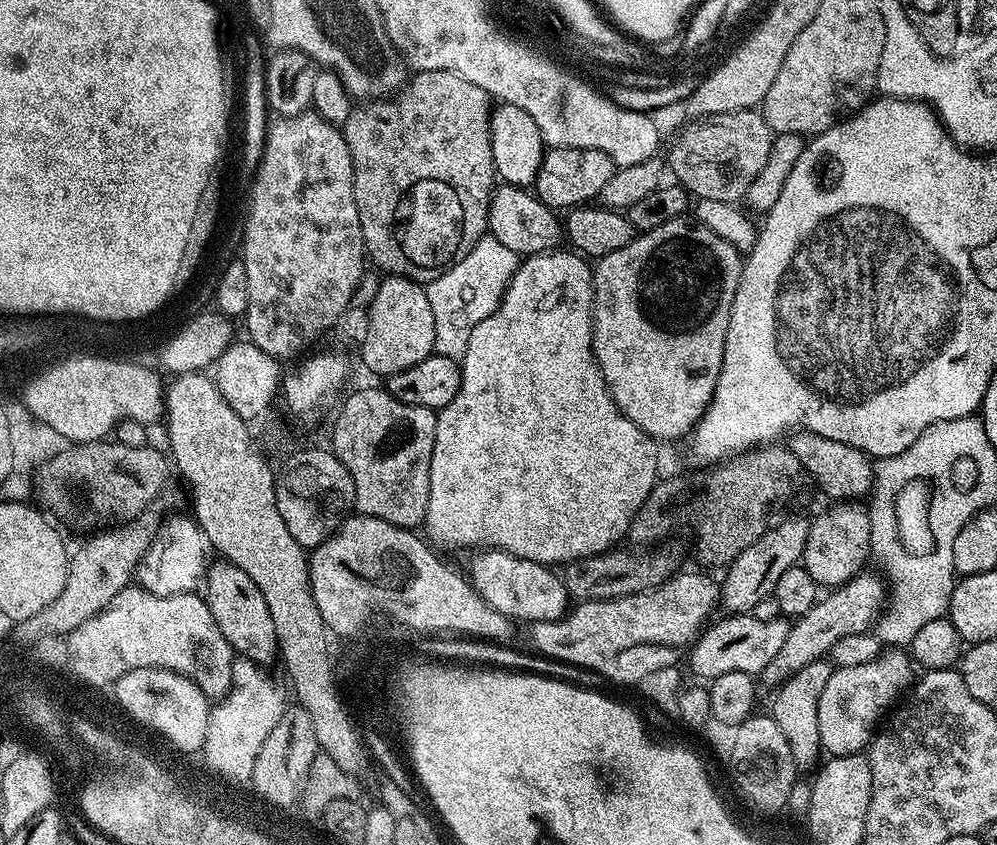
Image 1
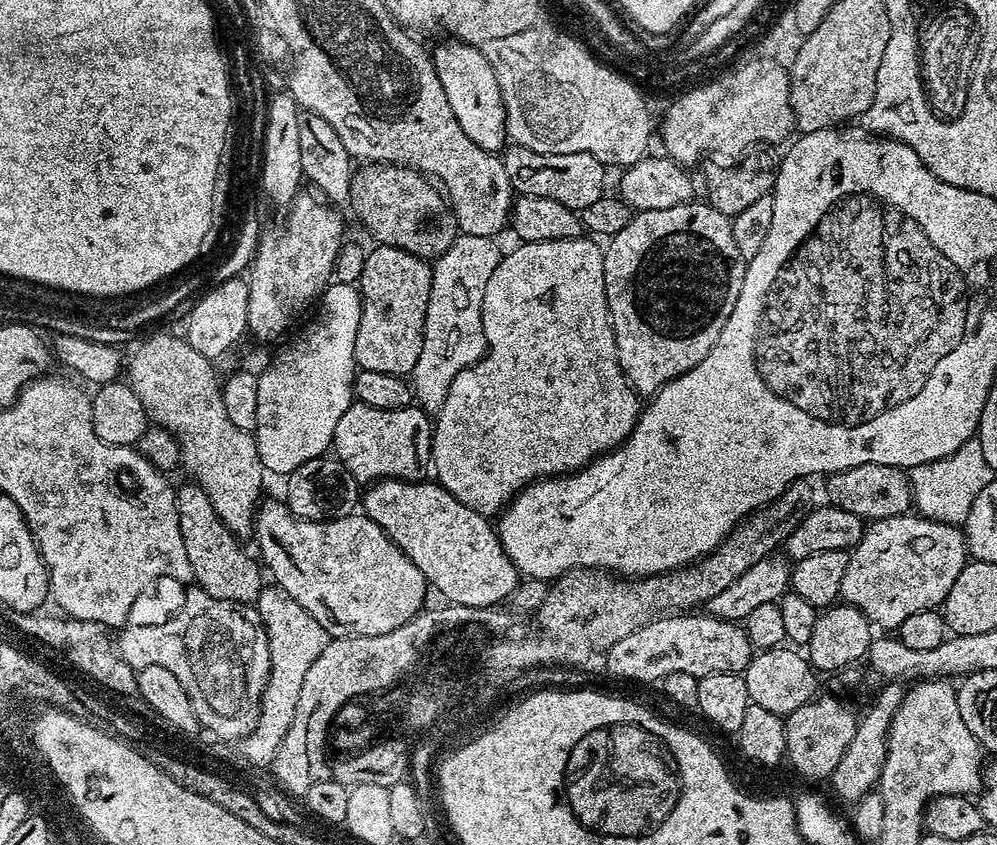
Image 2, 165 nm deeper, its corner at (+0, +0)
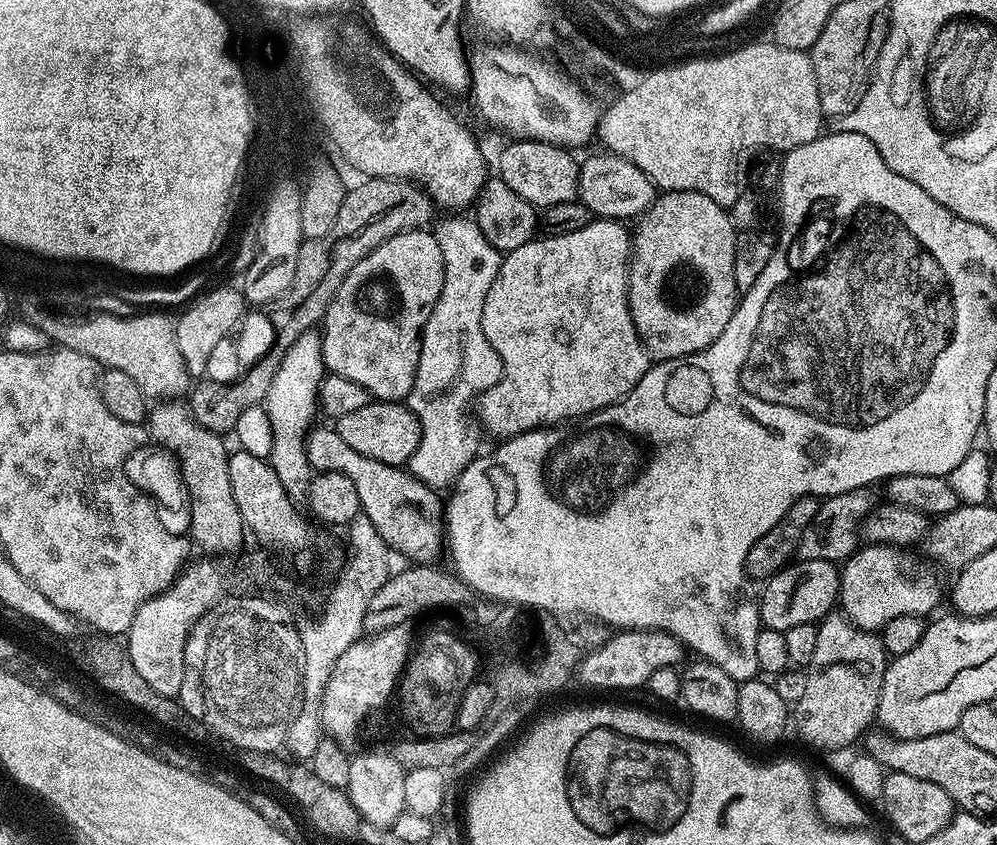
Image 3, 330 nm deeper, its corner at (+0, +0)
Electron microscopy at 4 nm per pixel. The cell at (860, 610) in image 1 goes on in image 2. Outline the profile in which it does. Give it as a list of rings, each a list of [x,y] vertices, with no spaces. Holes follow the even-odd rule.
[[[904,513],[894,518],[871,521],[859,542],[849,553],[846,573],[842,576],[840,596],[853,605],[875,627],[896,630],[912,614],[943,605],[954,581],[968,563],[963,529],[957,525],[928,520],[918,514]]]

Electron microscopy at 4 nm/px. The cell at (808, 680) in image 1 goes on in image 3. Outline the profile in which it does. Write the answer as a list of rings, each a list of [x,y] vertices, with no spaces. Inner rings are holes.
[[[865,543],[857,547],[856,551],[843,561],[840,568],[840,594],[838,608],[848,621],[867,632],[879,633],[890,622],[890,618],[898,618],[902,614],[910,614],[921,618],[927,617],[927,612],[932,612],[940,604],[940,599],[945,599],[946,584],[940,581],[936,573],[937,565],[924,560],[911,560],[909,553],[903,548],[890,544]]]

